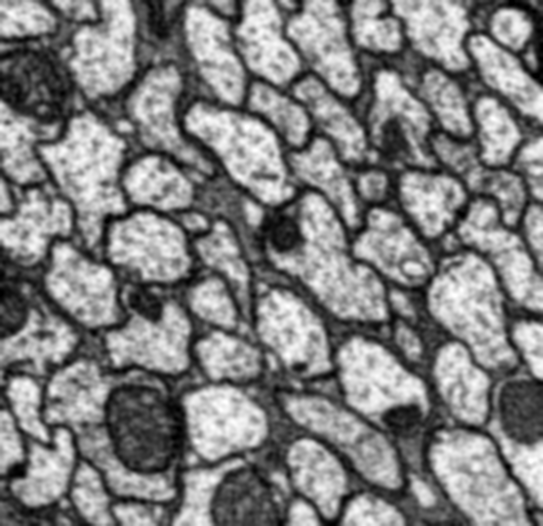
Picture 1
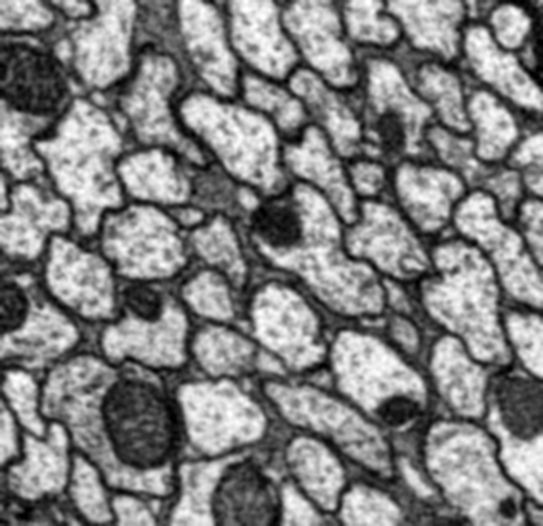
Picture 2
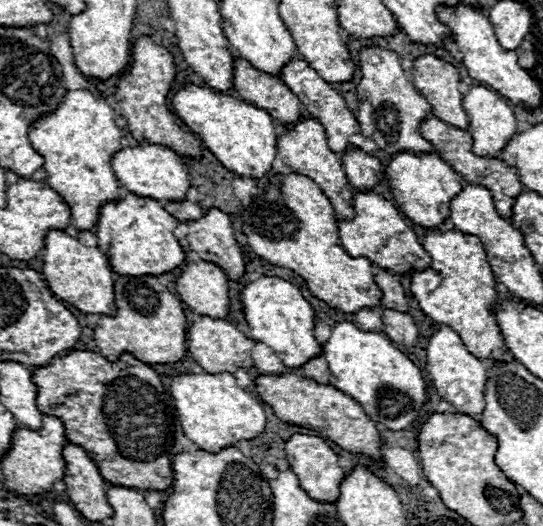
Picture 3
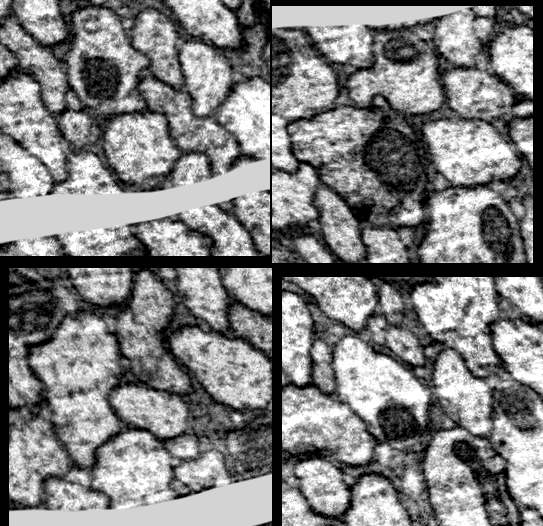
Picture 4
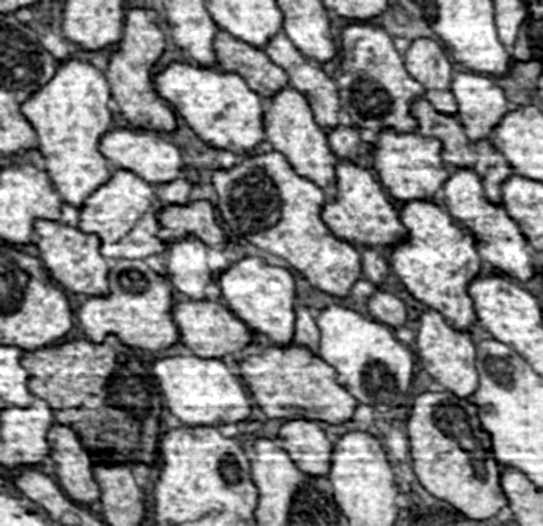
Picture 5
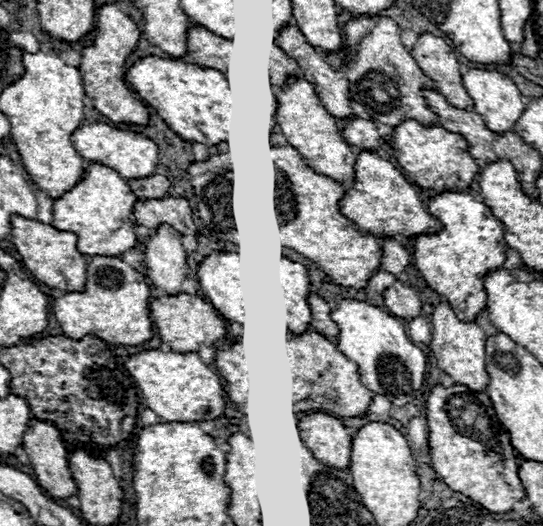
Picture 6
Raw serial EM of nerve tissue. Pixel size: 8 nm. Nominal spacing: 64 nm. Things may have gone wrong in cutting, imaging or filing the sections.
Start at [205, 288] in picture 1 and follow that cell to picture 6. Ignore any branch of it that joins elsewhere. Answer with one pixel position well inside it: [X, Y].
[166, 259]

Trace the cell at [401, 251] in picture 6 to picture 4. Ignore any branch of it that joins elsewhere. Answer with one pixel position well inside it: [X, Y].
[390, 302]

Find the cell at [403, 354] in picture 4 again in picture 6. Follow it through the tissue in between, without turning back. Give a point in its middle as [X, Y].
[402, 300]

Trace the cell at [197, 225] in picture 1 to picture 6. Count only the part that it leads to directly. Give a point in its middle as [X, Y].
[157, 186]

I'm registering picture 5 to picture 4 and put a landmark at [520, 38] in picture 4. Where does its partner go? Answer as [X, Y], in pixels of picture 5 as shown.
[257, 277]

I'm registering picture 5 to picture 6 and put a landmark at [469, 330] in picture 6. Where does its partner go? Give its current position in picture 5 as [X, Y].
[456, 331]

